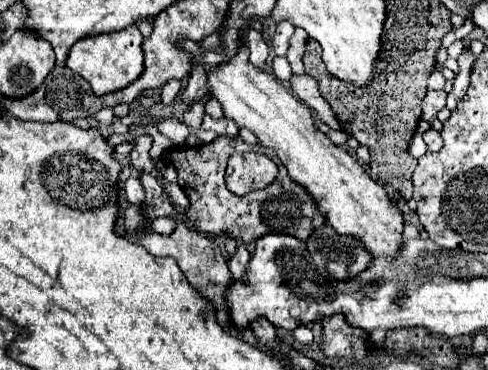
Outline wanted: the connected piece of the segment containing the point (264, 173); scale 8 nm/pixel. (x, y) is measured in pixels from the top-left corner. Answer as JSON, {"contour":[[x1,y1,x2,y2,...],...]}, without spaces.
{"contour":[[262,152,232,154,226,168,226,186,230,192,244,196,272,184,276,174,278,166]]}

